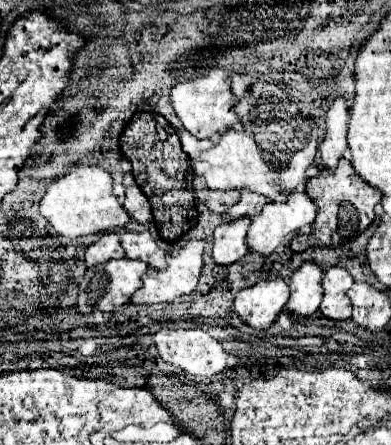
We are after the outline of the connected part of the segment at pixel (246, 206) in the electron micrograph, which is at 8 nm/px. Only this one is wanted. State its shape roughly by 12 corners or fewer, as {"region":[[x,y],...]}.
{"region":[[242,190],[242,198],[228,210],[230,218],[256,216],[266,200]]}

